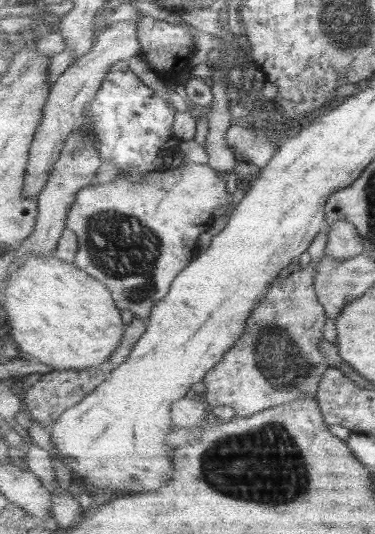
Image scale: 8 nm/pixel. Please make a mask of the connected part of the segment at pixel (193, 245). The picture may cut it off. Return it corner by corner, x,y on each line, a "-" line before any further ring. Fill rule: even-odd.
186,160
186,165
181,168
176,167
160,172
151,172
147,174
141,182
133,182
133,180
117,177
116,180
104,184
94,183
88,187
81,188
76,199
77,203
74,205
74,208
70,210
70,216
67,220
67,228
77,234
79,242
79,251
75,258
75,264
78,268
85,270
90,276
93,276
96,280
103,282
109,287
119,309
128,309
134,314
134,317
145,320
147,323
149,322
154,306
171,292
174,279
176,279
180,272
190,265
198,255
198,238
200,238
202,232
208,232
208,230
212,228
212,224
214,224
215,220
214,210
232,203
232,195
228,193
228,188
226,188
226,176
221,176
221,172
217,172
217,169
212,168
209,163
207,165
196,164
188,160

